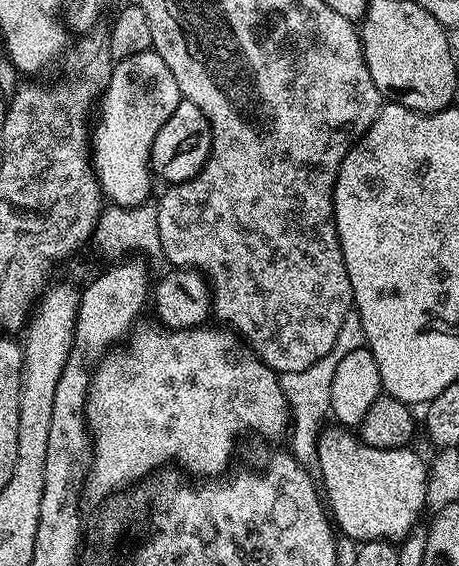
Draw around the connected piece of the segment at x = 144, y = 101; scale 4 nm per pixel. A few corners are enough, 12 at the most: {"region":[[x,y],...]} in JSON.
{"region":[[154,50],[115,62],[92,127],[115,207],[150,196],[150,150],[182,94]]}

